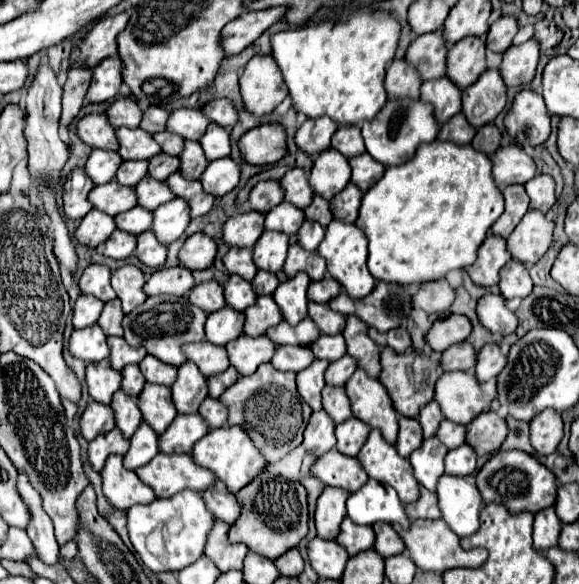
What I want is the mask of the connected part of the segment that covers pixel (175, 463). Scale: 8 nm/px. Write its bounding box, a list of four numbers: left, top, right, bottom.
[135,453,217,497]

